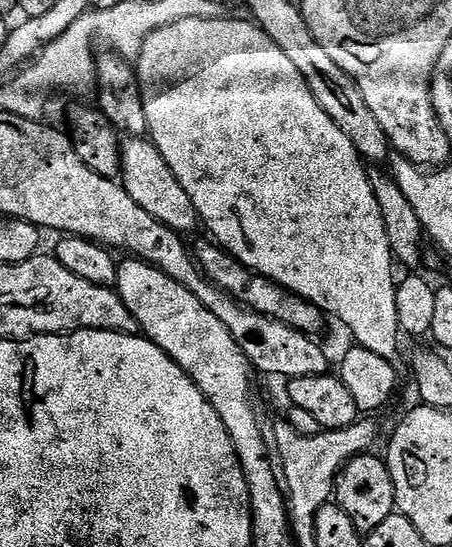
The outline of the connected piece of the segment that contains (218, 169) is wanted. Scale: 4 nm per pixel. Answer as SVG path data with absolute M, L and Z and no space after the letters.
M186 18L180 22L172 22L160 30L156 30L144 42L142 53L136 57L136 71L138 73L138 84L142 87L144 114L148 114L148 138L154 143L156 150L160 150L160 154L164 154L164 162L168 162L168 170L172 170L172 174L176 174L176 182L180 182L180 186L184 186L184 191L187 192L188 198L192 198L192 206L196 206L199 221L204 225L204 228L206 224L207 230L214 235L211 236L213 243L224 249L229 256L239 260L251 273L263 276L265 280L270 280L274 284L278 284L281 288L285 288L287 292L291 292L292 295L304 298L310 304L315 304L327 317L335 316L358 339L355 340L357 347L372 350L372 354L380 354L380 358L384 358L385 360L397 361L399 359L398 336L400 337L400 329L398 319L396 318L396 290L398 289L396 279L394 280L396 261L392 253L390 253L388 234L384 234L384 218L380 214L380 206L376 202L376 194L370 185L370 172L367 165L364 163L361 154L356 150L356 146L352 146L352 142L348 142L348 137L340 131L340 126L336 126L336 122L332 122L332 118L328 118L328 114L324 114L324 110L320 110L320 102L316 102L312 90L308 90L308 82L304 82L304 78L300 78L300 70L296 70L294 63L284 55L284 50L280 50L280 46L276 46L276 42L272 42L272 38L268 38L268 34L264 34L264 30L260 30L257 24L251 22L249 19L226 19Z

